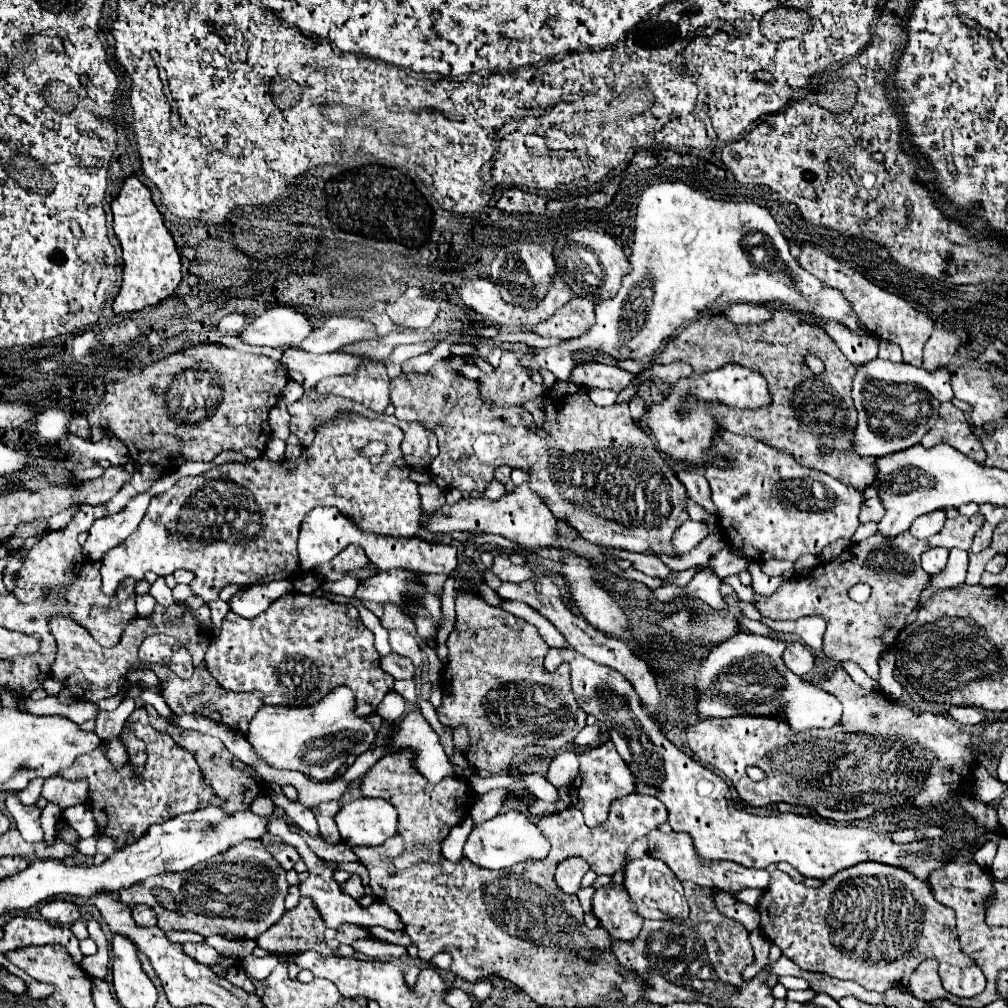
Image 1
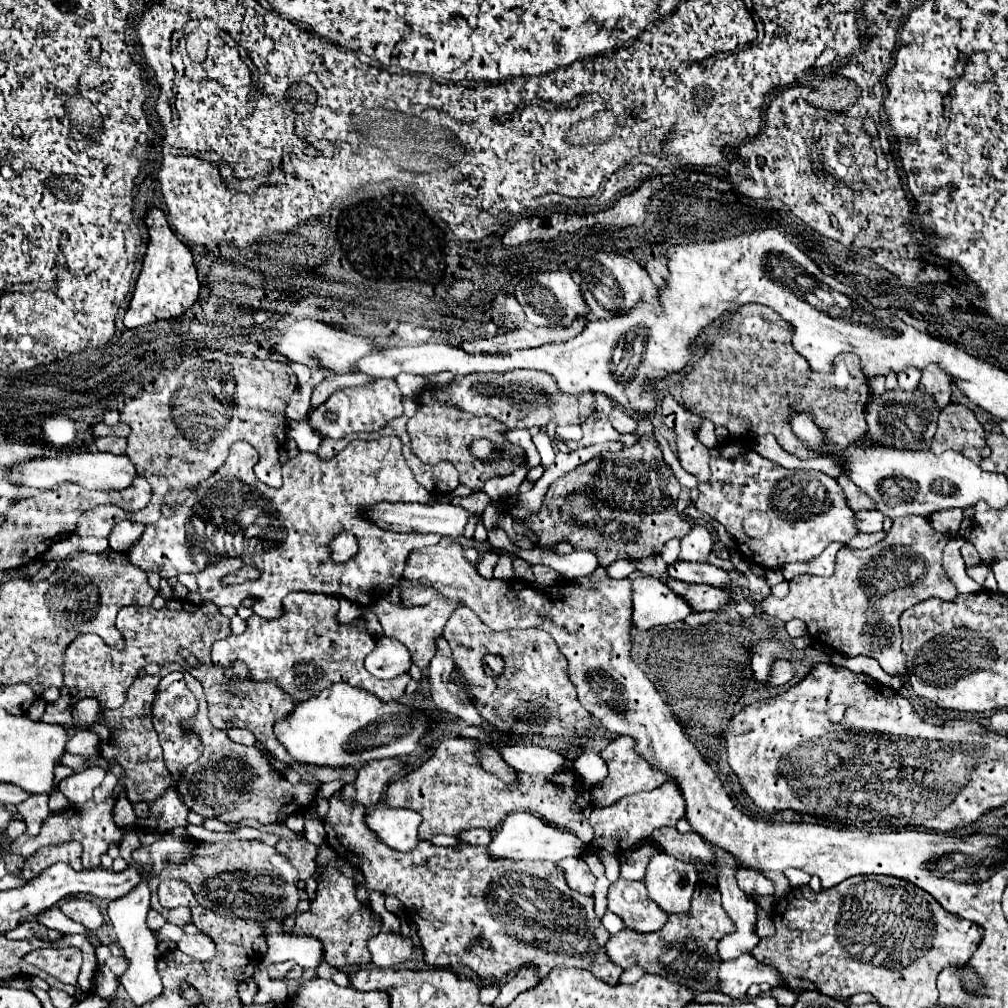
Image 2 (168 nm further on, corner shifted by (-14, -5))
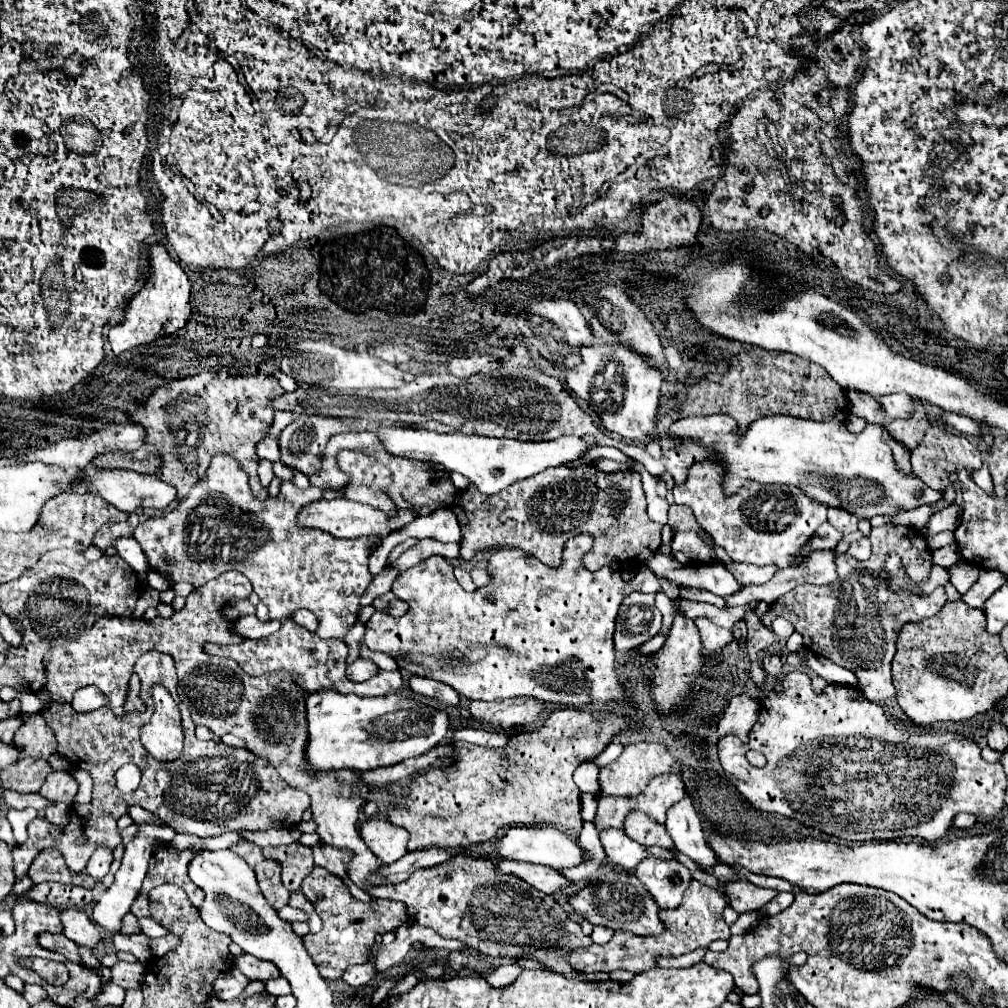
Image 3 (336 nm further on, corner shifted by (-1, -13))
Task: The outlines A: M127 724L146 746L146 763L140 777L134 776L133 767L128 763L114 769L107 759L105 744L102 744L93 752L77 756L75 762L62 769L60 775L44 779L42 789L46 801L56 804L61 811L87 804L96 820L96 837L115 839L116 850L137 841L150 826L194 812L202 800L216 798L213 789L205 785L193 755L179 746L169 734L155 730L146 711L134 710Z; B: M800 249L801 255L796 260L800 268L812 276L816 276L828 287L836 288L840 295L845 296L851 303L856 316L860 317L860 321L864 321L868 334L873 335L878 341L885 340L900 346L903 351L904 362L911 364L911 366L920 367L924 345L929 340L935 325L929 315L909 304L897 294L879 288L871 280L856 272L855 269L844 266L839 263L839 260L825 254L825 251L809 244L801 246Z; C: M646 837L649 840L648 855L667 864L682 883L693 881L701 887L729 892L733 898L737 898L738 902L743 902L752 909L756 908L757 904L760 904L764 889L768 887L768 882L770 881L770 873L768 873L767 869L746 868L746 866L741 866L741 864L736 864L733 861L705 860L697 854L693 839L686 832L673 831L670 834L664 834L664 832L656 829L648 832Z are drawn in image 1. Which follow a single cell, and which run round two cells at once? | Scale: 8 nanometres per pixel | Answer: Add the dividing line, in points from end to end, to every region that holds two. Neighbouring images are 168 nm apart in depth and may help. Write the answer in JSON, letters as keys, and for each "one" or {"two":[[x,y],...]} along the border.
{"A":{"two":[[59,775],[67,779],[76,779],[82,776],[88,784],[87,803]]},"B":"one","C":{"two":[[763,889],[746,888],[730,893]]}}

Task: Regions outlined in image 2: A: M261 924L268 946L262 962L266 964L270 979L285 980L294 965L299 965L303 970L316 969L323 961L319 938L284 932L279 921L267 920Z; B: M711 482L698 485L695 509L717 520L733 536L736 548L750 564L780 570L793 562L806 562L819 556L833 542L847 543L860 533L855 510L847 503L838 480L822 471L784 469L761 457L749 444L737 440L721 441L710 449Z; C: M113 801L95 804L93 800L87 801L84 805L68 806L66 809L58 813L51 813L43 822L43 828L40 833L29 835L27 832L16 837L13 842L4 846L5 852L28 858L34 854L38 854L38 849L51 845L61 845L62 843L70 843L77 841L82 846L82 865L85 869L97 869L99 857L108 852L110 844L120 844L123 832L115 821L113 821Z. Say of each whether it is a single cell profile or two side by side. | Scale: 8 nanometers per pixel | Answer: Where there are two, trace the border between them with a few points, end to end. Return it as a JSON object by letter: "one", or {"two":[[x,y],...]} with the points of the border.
{"A":{"two":[[296,964],[292,960],[287,959],[266,966]]},"B":"one","C":"one"}

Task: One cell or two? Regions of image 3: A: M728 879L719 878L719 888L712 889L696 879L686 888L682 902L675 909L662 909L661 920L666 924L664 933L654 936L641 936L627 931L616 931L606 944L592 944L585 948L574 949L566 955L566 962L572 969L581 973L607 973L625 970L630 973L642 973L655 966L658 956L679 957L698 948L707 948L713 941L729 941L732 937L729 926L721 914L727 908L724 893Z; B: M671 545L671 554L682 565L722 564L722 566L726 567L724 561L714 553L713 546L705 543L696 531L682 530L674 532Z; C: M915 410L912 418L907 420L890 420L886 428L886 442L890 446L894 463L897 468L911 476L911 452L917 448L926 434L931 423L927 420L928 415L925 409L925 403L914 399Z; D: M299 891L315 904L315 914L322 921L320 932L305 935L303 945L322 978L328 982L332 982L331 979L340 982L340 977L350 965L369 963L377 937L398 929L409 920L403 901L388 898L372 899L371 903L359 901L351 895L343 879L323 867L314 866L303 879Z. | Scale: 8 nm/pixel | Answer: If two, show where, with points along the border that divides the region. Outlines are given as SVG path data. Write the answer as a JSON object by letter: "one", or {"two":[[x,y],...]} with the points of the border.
{"A":"one","B":"one","C":{"two":[[886,437],[893,438],[910,452]]},"D":"one"}

